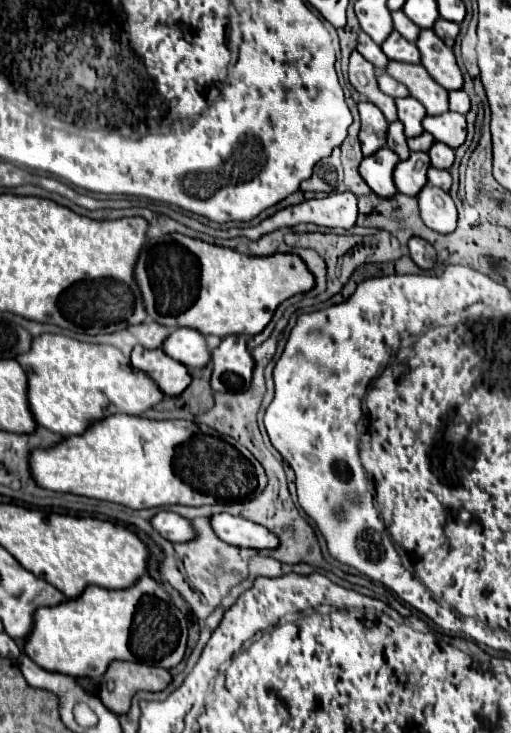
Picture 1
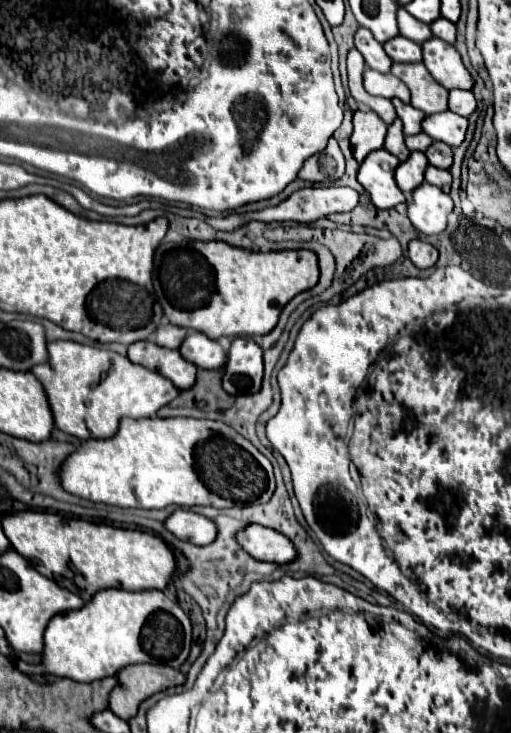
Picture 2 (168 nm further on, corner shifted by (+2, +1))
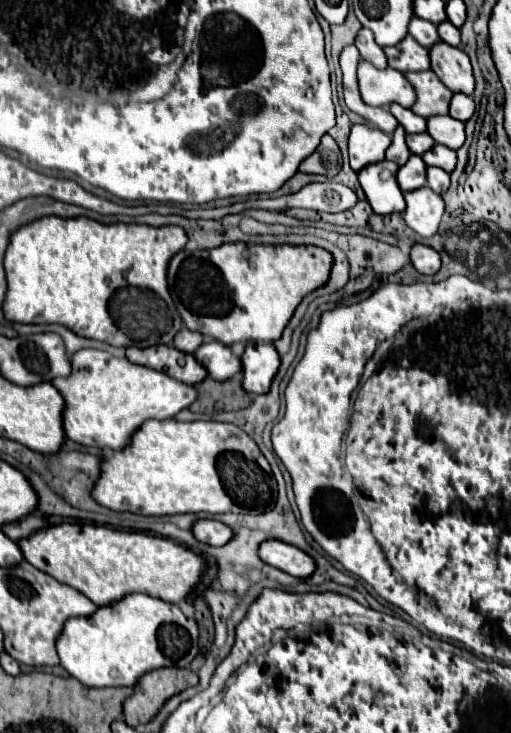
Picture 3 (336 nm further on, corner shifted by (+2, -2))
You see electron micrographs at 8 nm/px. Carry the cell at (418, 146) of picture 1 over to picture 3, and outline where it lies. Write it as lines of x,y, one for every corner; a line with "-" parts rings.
428,133
406,135
406,143
408,143
410,151
412,151
412,153
416,153
416,155
426,153
426,151
428,151
428,149
432,149
432,145
434,145
434,141
432,141
432,137
430,137

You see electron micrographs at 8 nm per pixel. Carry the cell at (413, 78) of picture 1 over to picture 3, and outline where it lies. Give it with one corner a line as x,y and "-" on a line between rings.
418,71
418,73
406,73
406,79
416,89
416,103
412,105
414,113
428,119
433,115
446,115
449,113
449,103
452,99
452,91
446,89
446,85
436,77
432,71

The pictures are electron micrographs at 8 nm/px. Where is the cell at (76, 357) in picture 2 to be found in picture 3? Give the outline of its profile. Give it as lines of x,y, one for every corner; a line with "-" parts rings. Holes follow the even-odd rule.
82,349
74,353
72,369
80,373
56,378
52,383
58,387
66,403
66,411
63,413
66,437
84,447
114,451
124,449
124,441
128,445
128,437
132,437
138,425
148,419
172,419
176,413
190,407
198,397
196,387
184,385
160,371
134,365
128,359
118,359
106,351
-
112,441
120,441
120,445
112,445

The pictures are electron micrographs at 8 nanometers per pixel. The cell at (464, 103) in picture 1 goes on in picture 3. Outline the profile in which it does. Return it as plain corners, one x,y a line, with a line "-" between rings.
456,93
450,101
450,115
458,121
468,121
474,115
474,101
470,95

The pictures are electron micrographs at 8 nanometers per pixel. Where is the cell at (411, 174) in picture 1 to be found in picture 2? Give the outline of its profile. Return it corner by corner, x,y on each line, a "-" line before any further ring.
412,152
406,162
398,164
396,182
398,182
398,188
404,192
406,198
410,198
412,190
422,184
426,166
428,166
428,160
426,160
424,152

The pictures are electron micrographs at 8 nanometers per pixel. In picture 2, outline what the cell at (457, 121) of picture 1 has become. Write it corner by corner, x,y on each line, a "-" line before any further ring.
450,110
430,114
422,120
422,130
430,138
440,140
440,142
444,142
452,148
462,144
464,134
466,134
466,126
468,126
468,120
464,116
458,116
458,114
450,112

